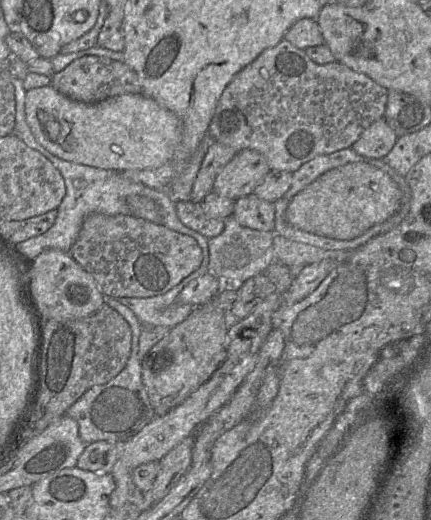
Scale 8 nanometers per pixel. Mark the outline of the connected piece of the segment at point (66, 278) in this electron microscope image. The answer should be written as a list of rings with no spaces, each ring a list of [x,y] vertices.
[[[47,249],[34,259],[32,294],[46,321],[67,321],[85,318],[104,304],[104,295],[93,276],[70,255],[57,249]]]

